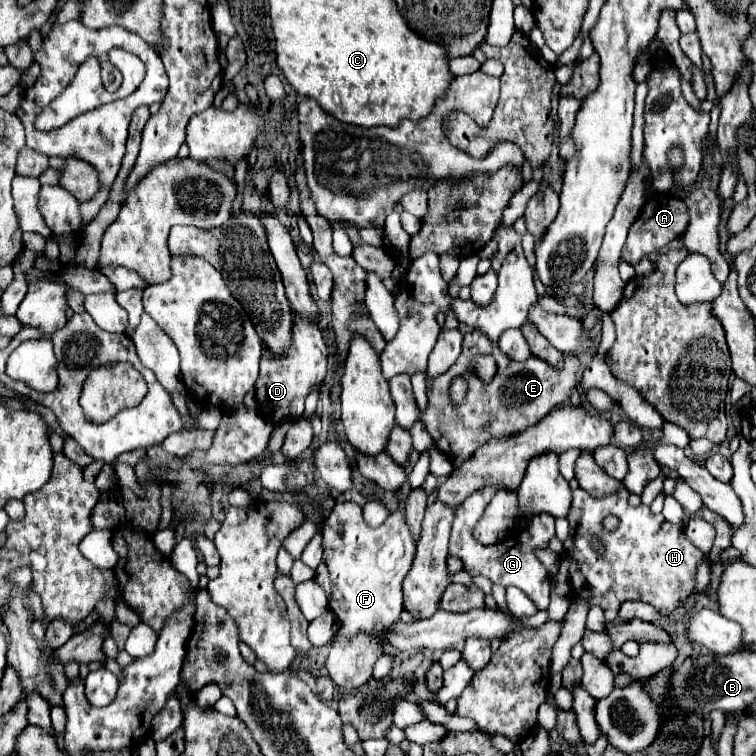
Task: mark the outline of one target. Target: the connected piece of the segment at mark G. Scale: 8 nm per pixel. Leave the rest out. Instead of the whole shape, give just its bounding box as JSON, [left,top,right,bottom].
[449,486,555,610]

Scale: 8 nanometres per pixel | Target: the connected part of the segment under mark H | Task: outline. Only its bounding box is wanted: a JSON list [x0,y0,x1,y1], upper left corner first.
[567,486,701,622]

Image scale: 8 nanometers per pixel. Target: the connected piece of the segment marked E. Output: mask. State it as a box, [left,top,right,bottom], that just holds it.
[421,332,581,468]

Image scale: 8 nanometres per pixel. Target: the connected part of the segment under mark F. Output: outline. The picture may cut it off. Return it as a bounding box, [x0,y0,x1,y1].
[315,502,415,688]

